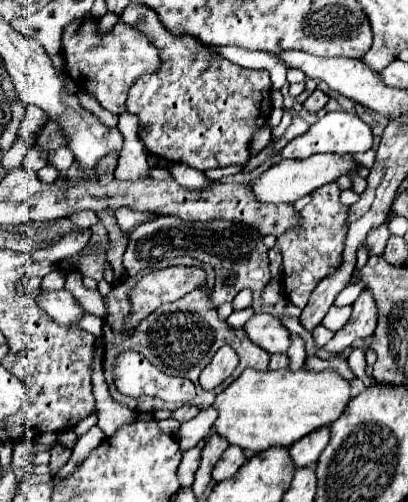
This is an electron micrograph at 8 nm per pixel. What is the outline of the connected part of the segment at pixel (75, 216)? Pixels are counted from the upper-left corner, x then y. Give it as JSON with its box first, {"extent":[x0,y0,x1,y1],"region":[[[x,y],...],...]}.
{"extent":[69,210,97,228],"region":[[[91,210],[75,212],[70,215],[69,219],[80,228],[91,228],[97,221],[97,215]]]}

